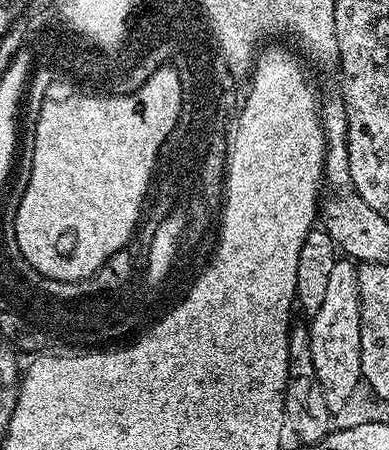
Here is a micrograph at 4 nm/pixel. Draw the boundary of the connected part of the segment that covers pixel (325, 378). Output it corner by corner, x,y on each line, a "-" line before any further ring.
336,260
333,272
329,274
329,288
325,290
325,300
321,311
310,318
311,350
313,367
317,367
317,379
321,379
321,391
325,391
325,403
332,411
339,411
347,405
347,400
361,385
361,311
359,292
355,278
356,266
350,260

